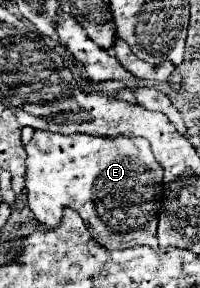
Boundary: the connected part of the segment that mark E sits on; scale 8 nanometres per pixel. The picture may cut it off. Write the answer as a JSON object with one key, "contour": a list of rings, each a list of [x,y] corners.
{"contour":[[[35,131],[25,147],[27,173],[25,189],[35,219],[55,227],[61,209],[75,209],[91,229],[91,237],[107,247],[119,245],[157,245],[157,213],[161,209],[161,165],[157,165],[149,143],[143,137],[97,137],[61,135]]]}

